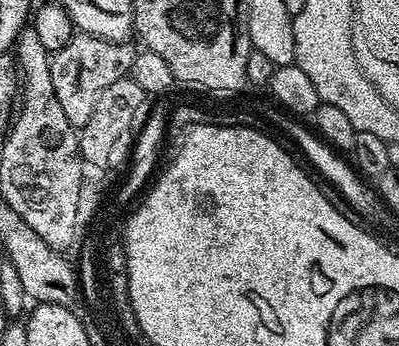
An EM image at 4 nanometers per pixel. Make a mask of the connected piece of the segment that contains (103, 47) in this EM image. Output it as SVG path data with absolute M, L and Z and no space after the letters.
M76 32L63 47L53 53L53 91L57 95L57 103L61 103L61 111L65 111L65 119L69 119L76 131L89 123L101 91L105 91L105 87L112 83L117 83L117 79L130 74L136 50L129 46L130 44L121 41L106 41L88 33Z

